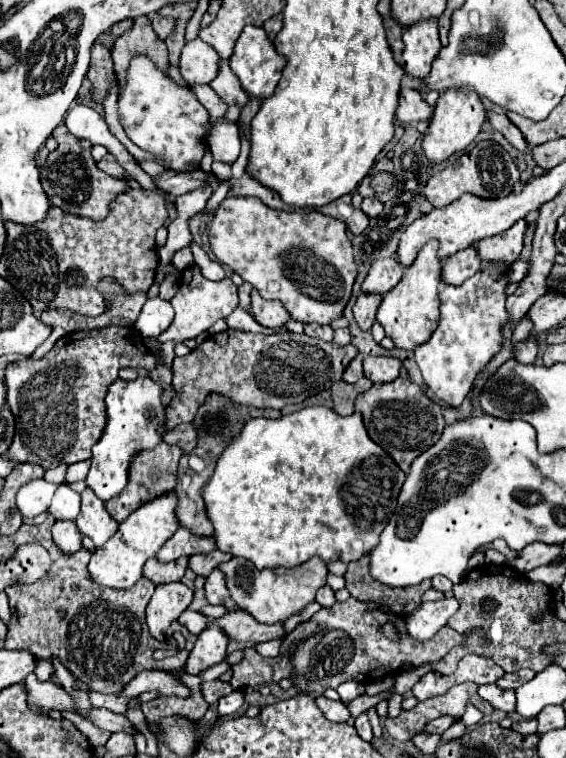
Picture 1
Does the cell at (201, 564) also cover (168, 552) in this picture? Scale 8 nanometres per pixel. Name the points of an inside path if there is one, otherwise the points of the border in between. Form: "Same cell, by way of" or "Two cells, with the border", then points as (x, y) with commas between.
Two cells, with the border (189, 557), (196, 554), (206, 555), (207, 553), (210, 553), (211, 551), (213, 551), (213, 549), (216, 548)

